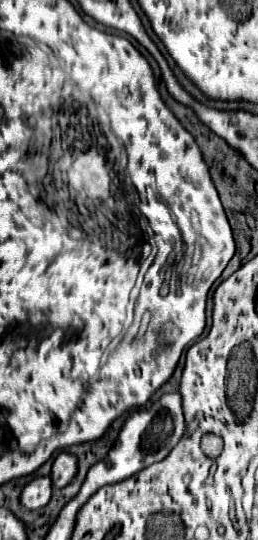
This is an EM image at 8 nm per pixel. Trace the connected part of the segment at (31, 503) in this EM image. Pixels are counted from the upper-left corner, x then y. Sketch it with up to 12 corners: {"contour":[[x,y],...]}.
{"contour":[[49,475],[35,477],[25,485],[21,503],[41,509],[53,493]]}

